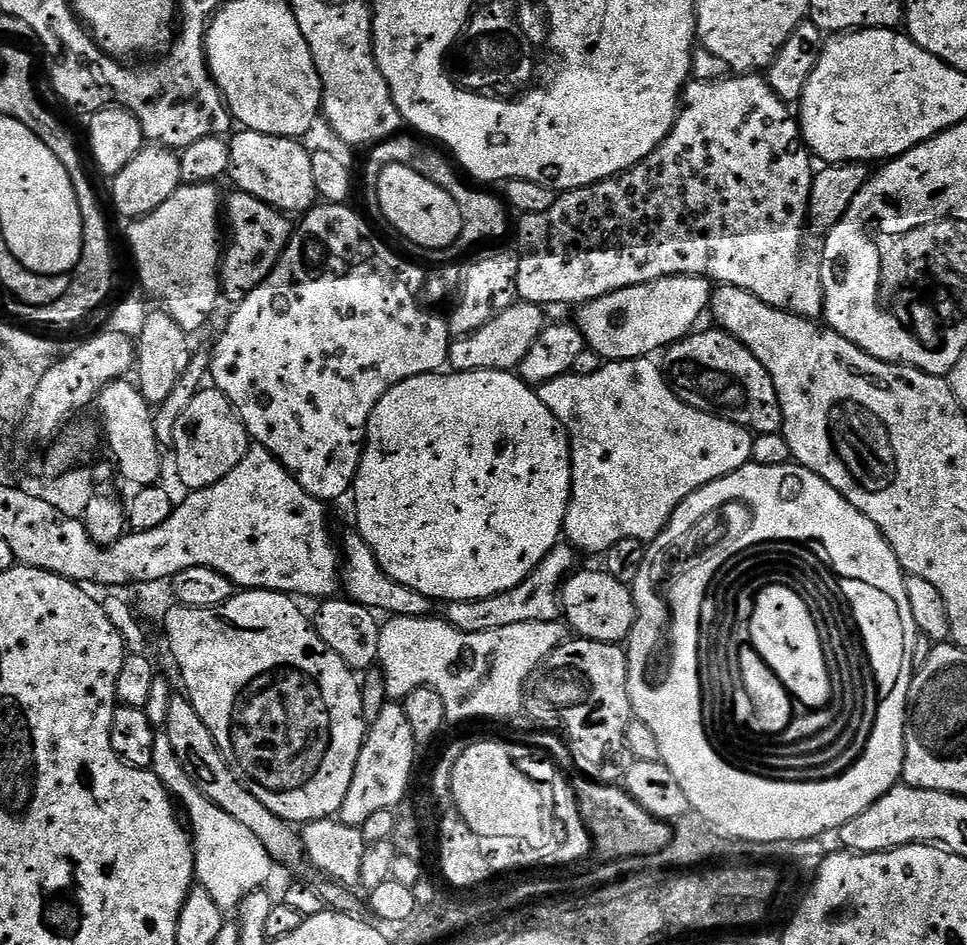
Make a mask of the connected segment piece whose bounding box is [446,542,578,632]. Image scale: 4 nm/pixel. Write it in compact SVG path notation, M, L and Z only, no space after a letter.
M561 542L542 558L542 562L518 586L485 600L458 600L447 605L446 619L463 632L485 632L491 628L514 626L522 622L550 622L560 620L560 590L565 580L577 567L577 549L567 542Z

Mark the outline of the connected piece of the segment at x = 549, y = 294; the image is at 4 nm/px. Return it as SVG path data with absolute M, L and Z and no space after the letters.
M736 74L731 77L733 80L696 80L685 87L682 93L682 100L686 107L677 115L674 126L670 130L670 134L650 155L641 162L635 164L630 170L620 173L619 176L612 176L608 180L603 180L597 184L591 184L585 188L575 188L573 192L561 192L557 195L554 206L550 206L550 210L542 210L542 214L523 214L519 217L520 225L515 225L514 236L516 232L516 245L514 251L518 257L518 290L517 297L525 304L538 304L541 306L549 306L548 304L572 304L571 306L579 306L588 304L594 298L602 298L611 292L617 292L623 288L630 286L638 286L646 282L654 282L658 278L666 278L667 276L703 276L709 281L715 282L717 285L729 284L730 286L738 286L742 290L746 290L750 294L754 294L762 302L766 302L770 306L774 306L783 312L789 312L795 316L804 316L807 320L816 320L824 315L824 291L822 290L822 278L820 277L820 265L815 259L812 260L808 256L804 256L804 227L809 227L808 203L810 202L810 194L812 193L812 182L814 179L813 157L810 155L807 144L804 143L800 134L800 125L797 117L794 115L793 109L784 103L782 98L778 98L778 94L774 94L774 90L768 85L767 79L760 74Z

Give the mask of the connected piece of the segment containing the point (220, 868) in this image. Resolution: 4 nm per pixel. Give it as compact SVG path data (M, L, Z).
M160 734L156 737L151 771L155 772L156 777L168 787L169 793L179 801L182 808L182 803L184 803L184 808L188 811L189 821L187 820L187 823L190 825L192 849L196 851L196 880L199 887L207 889L210 896L214 898L214 902L218 902L220 908L225 910L239 909L240 903L251 892L261 891L267 885L264 883L272 876L274 865L270 854L266 854L266 846L262 846L262 842L258 842L258 838L254 838L254 834L250 834L250 830L246 830L246 826L240 825L235 818L230 818L230 814L226 814L226 810L214 806L214 802L210 802L210 798L206 798L200 793L196 781L186 774L186 770L178 762L178 754L174 754L174 746L170 744L170 738L166 734Z

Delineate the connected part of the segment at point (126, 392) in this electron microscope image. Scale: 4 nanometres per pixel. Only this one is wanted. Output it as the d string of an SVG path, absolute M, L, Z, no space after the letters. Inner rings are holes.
M127 379L116 380L103 388L98 397L100 420L104 423L104 436L117 473L124 475L128 484L136 484L137 489L150 488L161 483L160 471L164 468L162 450L154 434L153 405L146 403L139 388Z

